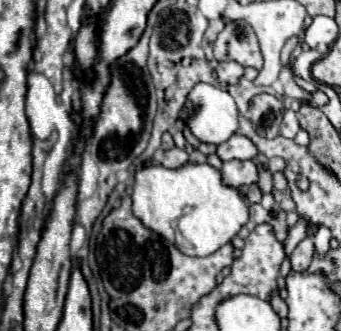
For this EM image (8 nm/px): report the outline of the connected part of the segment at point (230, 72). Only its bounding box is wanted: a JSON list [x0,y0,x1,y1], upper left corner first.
[216,62,244,86]

